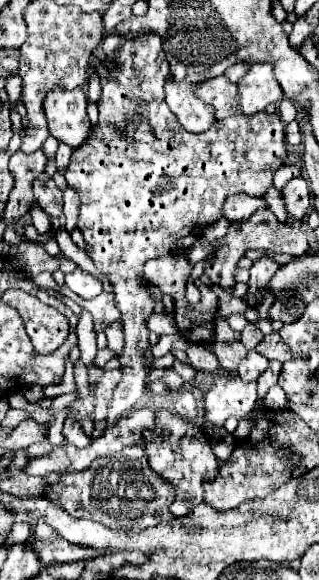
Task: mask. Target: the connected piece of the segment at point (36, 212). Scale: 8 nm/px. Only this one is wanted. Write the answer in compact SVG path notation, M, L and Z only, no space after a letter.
M33 201L33 204L31 204L31 206L29 207L29 214L34 218L33 225L37 232L40 235L46 233L50 228L50 219L46 215L46 213L41 210L36 201Z

